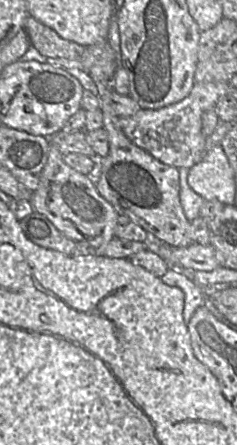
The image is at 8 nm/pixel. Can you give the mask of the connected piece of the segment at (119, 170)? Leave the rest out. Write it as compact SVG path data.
M83 65L82 70L84 70L86 73L89 74L89 76L93 79L95 82L95 85L97 87L97 97L99 98L99 109L103 113L103 128L107 131L108 134L108 140L109 140L109 152L106 157L102 159L102 172L101 172L101 177L99 181L95 184L96 189L98 193L106 200L108 201L115 209L117 214L119 215L126 215L128 216L135 224L139 225L142 227L150 236L153 236L160 242L164 242L167 245L171 247L186 247L189 244L192 243L190 239L190 221L186 218L183 208L180 203L180 173L179 173L179 168L172 167L169 165L166 165L162 162L160 162L158 159L154 158L151 154L146 152L145 150L141 149L140 147L134 145L124 134L124 132L121 130L119 124L118 124L118 117L113 110L111 104L110 104L110 93L112 90L111 84L109 84L107 80L107 75L106 74L99 74L97 69L94 68L89 68L88 70L84 69Z

